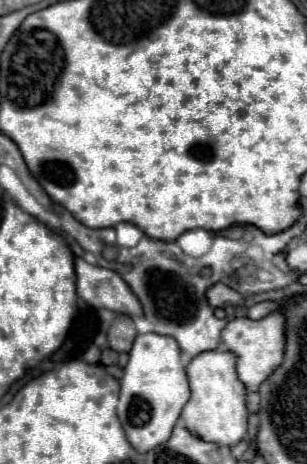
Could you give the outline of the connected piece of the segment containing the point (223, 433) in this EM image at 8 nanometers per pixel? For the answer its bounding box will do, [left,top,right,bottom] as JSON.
[182,349,248,447]

